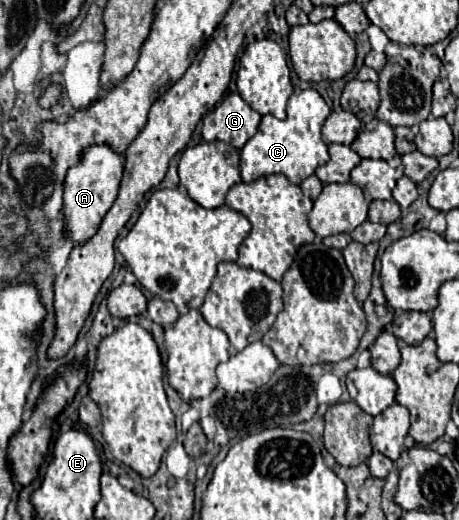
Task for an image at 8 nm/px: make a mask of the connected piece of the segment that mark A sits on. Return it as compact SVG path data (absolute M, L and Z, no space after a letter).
M108 145L84 147L78 165L68 169L64 187L64 215L66 215L66 235L74 239L74 243L84 243L84 239L90 239L98 231L104 215L108 213L118 195L122 171L124 171L124 155L116 153Z

